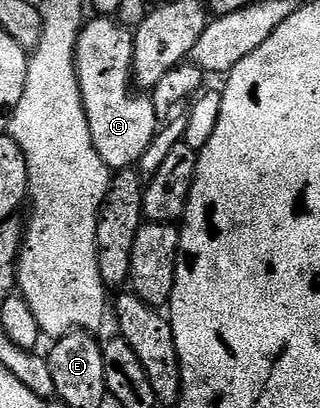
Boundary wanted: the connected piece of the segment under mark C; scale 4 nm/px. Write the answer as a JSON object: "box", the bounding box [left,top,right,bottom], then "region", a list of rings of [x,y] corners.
{"box":[76,18,158,173],"region":[[[89,18],[80,30],[76,46],[76,72],[94,149],[98,149],[98,157],[102,157],[108,170],[115,173],[135,168],[139,164],[146,149],[150,149],[150,141],[154,141],[158,120],[156,106],[152,104],[151,98],[134,89],[133,32],[115,18],[93,18]]]}

